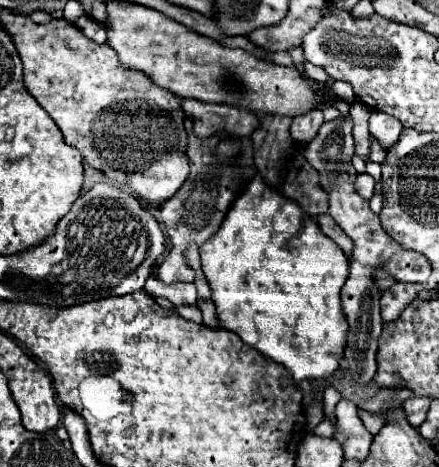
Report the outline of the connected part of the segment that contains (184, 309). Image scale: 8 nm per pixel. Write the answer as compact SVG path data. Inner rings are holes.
M180 305L180 307L174 307L174 311L176 311L180 317L188 319L188 321L202 323L202 313L200 313L200 309L198 309L196 305Z

